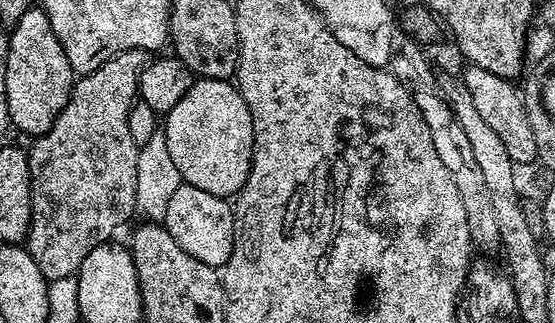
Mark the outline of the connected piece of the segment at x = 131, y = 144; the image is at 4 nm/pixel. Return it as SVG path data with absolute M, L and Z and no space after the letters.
M128 49L116 53L100 69L81 76L70 90L68 105L56 117L52 129L37 136L28 147L32 217L24 246L46 280L77 276L80 265L96 245L111 242L114 235L136 215L136 161L140 144L128 133L128 113L138 99L140 73L148 62L147 52Z

